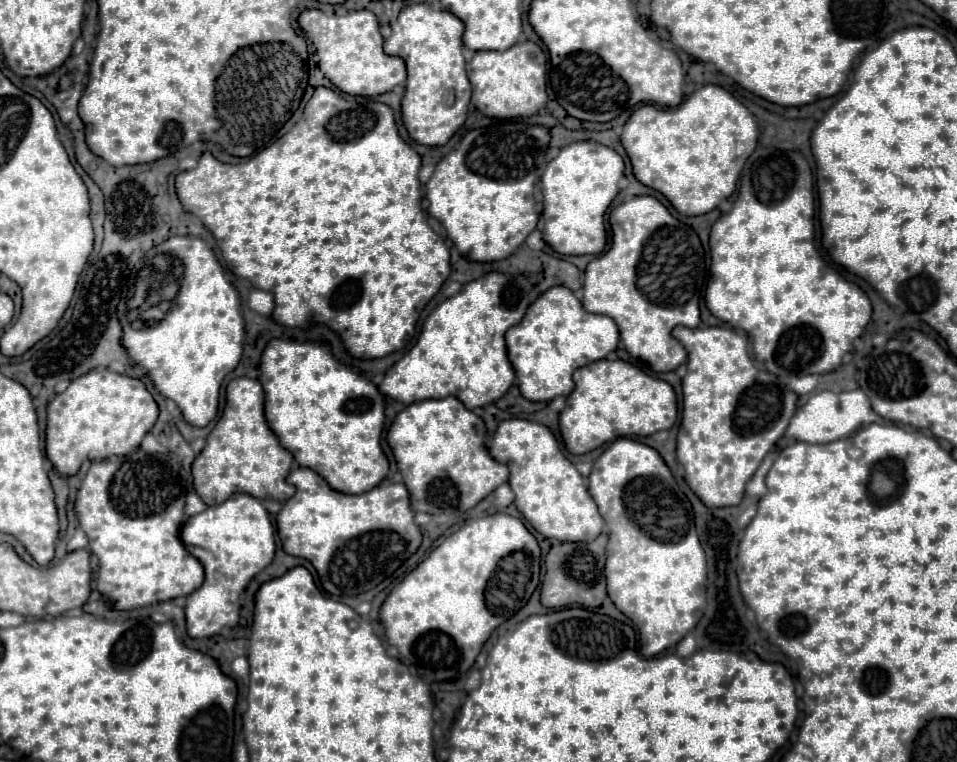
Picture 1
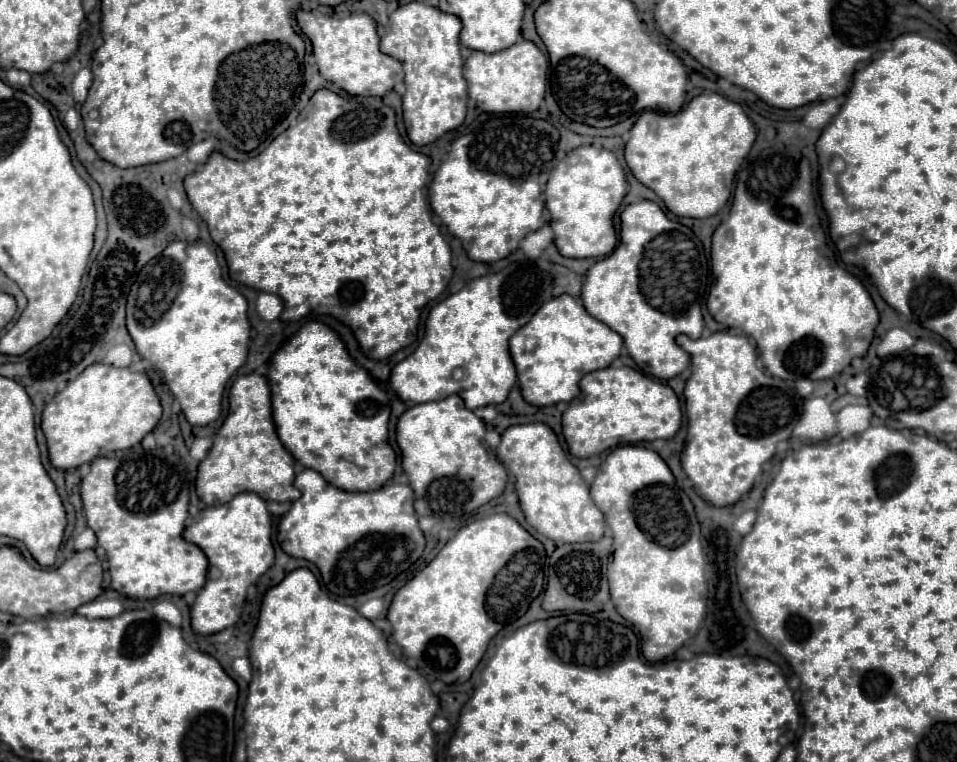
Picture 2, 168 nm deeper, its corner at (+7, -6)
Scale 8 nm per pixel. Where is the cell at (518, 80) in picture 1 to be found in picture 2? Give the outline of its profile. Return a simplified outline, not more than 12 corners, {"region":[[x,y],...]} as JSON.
{"region":[[533,42],[463,66],[469,98],[493,114],[531,114],[549,62]]}

